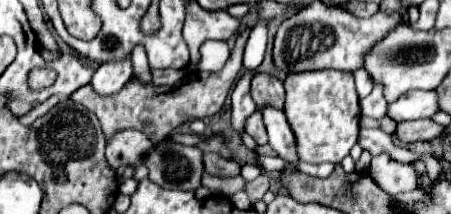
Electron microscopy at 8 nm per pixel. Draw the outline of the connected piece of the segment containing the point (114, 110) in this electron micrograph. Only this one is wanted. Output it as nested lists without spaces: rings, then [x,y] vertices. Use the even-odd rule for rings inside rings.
[[[247,28],[237,36],[231,56],[219,72],[189,72],[189,74],[185,74],[185,78],[181,78],[171,88],[141,84],[135,76],[131,76],[131,80],[117,94],[111,94],[111,96],[101,96],[93,90],[93,86],[87,84],[81,90],[77,90],[71,96],[71,100],[81,102],[87,110],[93,110],[93,114],[97,114],[105,136],[113,134],[113,130],[135,128],[135,130],[141,130],[151,142],[159,142],[159,140],[167,138],[183,122],[189,122],[195,118],[207,118],[221,110],[221,106],[223,106],[233,82],[237,80],[239,70],[241,70],[243,48],[249,38],[249,32],[251,30]]]

